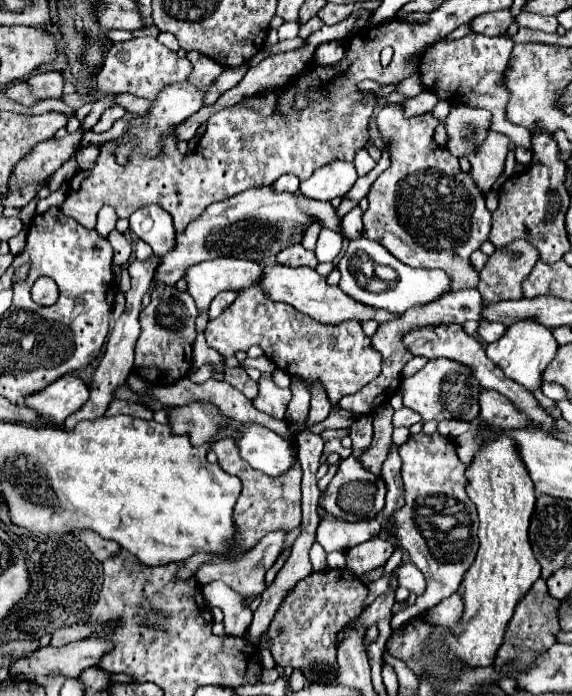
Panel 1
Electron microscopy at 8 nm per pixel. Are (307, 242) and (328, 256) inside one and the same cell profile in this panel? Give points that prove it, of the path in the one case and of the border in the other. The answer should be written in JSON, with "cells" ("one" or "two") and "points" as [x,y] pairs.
{"cells":"two","points":[[314,223],[319,224],[319,226],[321,227],[320,235],[316,244],[316,249],[314,251]]}

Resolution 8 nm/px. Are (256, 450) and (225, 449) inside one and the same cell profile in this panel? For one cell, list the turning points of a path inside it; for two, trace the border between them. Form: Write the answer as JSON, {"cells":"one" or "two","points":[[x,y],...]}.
{"cells":"two","points":[[235,439],[240,456],[253,469],[259,470],[268,476],[278,477],[284,475],[292,468],[293,463],[297,461]]}

